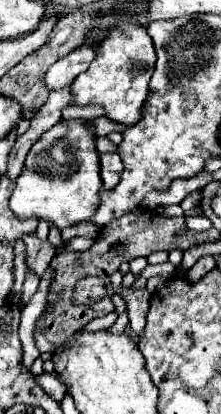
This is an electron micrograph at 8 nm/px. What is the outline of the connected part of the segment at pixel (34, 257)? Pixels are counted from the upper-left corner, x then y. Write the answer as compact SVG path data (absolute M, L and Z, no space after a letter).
M27 234L23 240L27 244L27 266L35 270L37 276L41 276L57 254L57 248L49 240L39 240L35 234Z

